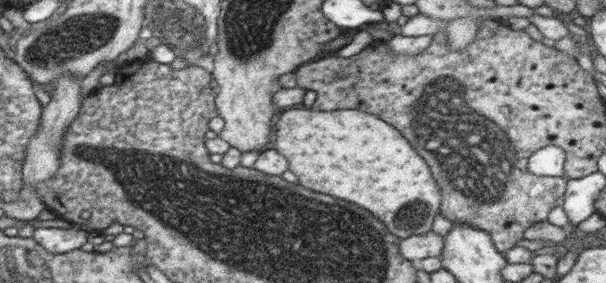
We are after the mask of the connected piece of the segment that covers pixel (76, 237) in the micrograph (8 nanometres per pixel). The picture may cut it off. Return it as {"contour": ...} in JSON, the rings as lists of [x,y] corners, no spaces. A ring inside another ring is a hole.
{"contour":[[[35,227],[32,238],[41,243],[46,251],[63,254],[81,248],[87,242],[89,234],[75,228]]]}

